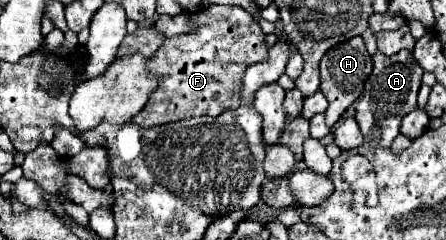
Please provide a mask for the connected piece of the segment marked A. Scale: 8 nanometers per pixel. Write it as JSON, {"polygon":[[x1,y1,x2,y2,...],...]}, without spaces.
{"polygon":[[402,50,394,56,386,56,382,52,376,52,372,56,374,70,368,76,364,84,364,92,356,106,356,122,364,134,364,140,370,146,384,146,388,148,392,140,400,134,400,122,404,114,416,108,416,96,422,84,422,66,414,60,412,52]]}

